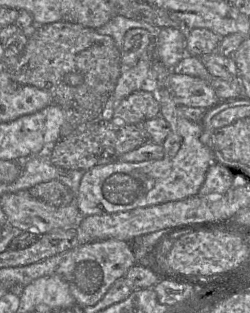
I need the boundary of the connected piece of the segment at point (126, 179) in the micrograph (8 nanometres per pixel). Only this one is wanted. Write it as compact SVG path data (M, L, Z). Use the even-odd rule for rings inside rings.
M152 59L149 90L156 94L160 103L160 116L165 118L171 128L162 144L164 157L142 162L115 161L86 170L74 201L82 217L123 212L182 200L198 194L214 159L210 149L201 141L202 128L198 122L179 115L179 105L168 90L169 71L161 62Z

